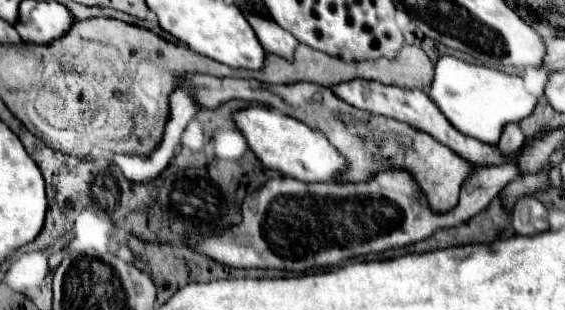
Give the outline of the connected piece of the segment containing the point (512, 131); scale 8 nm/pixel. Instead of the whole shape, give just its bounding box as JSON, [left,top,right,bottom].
[497,124,525,156]

